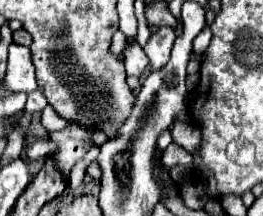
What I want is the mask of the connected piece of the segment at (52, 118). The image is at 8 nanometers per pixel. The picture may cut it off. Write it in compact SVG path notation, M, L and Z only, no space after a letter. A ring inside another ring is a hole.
M46 106L42 110L42 126L50 132L50 130L62 130L66 128L66 120L62 120L50 106Z

